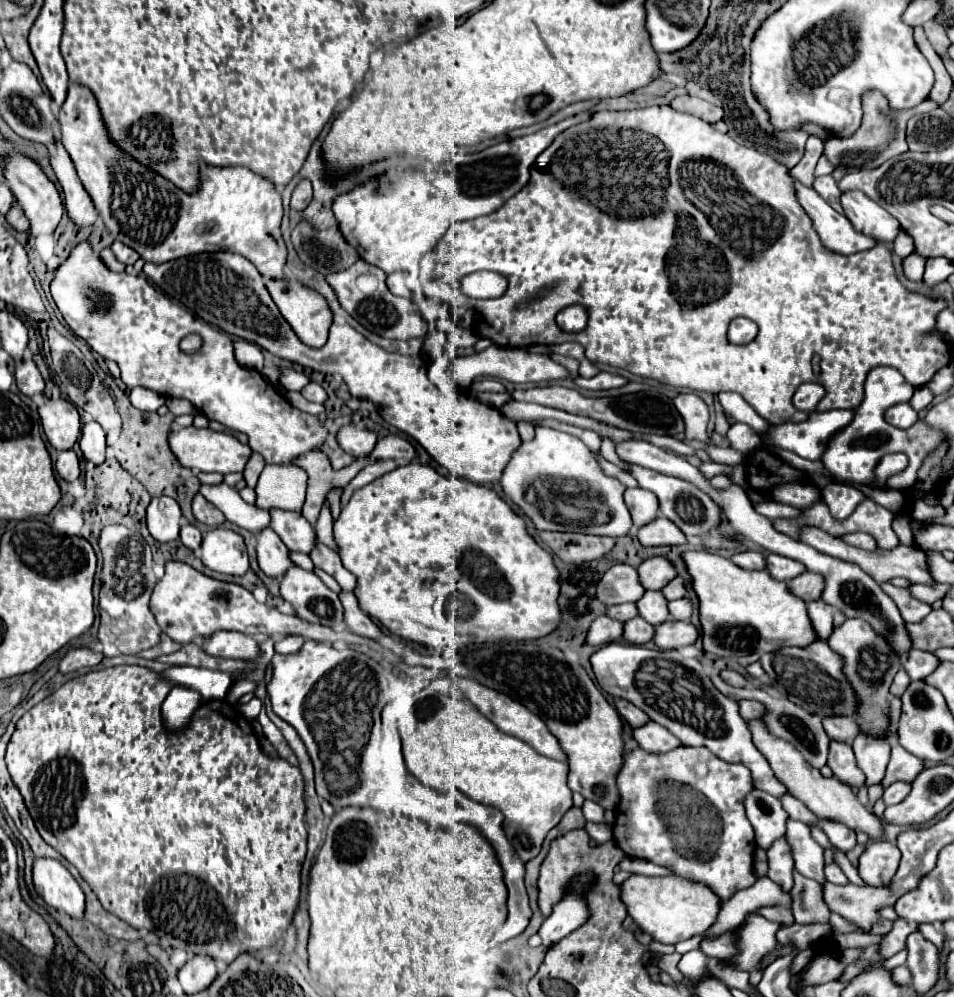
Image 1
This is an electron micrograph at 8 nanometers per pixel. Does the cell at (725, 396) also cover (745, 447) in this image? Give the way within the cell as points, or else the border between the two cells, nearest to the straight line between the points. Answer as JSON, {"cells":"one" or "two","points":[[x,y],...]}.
{"cells":"two","points":[[736,422],[746,423],[746,425],[750,425],[750,427],[752,427],[752,429],[754,429],[754,431],[759,436],[761,436]]}

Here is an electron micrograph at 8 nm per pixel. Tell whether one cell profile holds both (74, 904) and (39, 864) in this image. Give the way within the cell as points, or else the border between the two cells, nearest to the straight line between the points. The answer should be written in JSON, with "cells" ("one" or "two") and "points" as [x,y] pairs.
{"cells":"one","points":[[75,896],[51,884]]}

